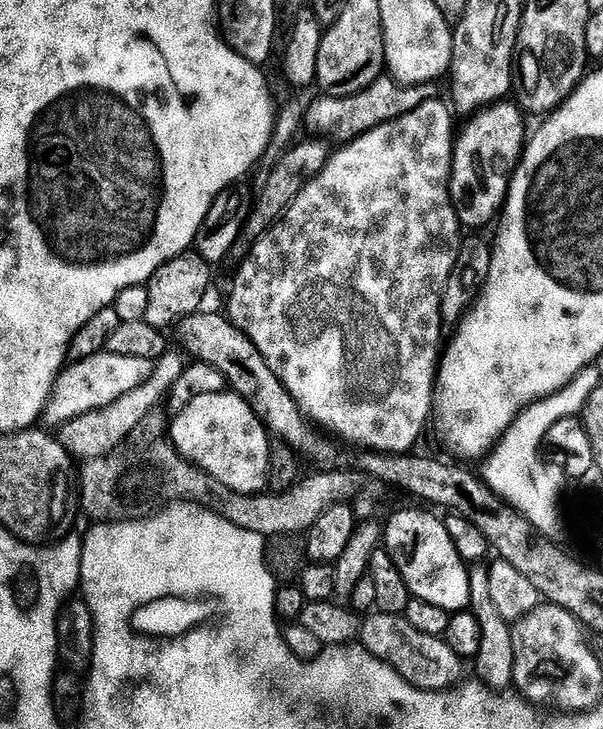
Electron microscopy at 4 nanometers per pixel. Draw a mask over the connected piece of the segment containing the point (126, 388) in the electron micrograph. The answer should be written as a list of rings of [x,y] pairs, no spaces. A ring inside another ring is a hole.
[[[107,350],[77,364],[69,363],[61,371],[56,385],[52,388],[48,404],[44,407],[43,423],[59,426],[87,412],[102,410],[102,406],[110,406],[110,402],[118,402],[122,394],[138,390],[142,382],[150,378],[153,367],[153,361],[146,358],[122,358],[118,354],[110,354]]]

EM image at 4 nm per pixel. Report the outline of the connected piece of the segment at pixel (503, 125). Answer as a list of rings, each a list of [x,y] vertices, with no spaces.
[[[515,103],[490,104],[475,113],[464,133],[455,137],[450,161],[450,195],[465,229],[486,227],[503,209],[512,173],[526,147],[524,119],[525,113]]]

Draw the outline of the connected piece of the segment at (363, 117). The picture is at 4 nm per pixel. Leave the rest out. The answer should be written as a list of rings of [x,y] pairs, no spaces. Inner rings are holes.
[[[390,78],[375,80],[370,86],[366,86],[358,94],[349,96],[325,96],[321,95],[320,100],[310,103],[304,110],[305,129],[309,128],[313,132],[313,137],[319,138],[324,142],[331,142],[333,145],[343,146],[350,141],[356,140],[362,134],[374,130],[383,124],[405,116],[410,110],[414,110],[422,102],[433,99],[433,89],[427,84],[415,86],[399,86]]]

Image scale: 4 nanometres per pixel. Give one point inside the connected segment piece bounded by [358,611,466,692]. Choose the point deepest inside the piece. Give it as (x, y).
(426, 661)

